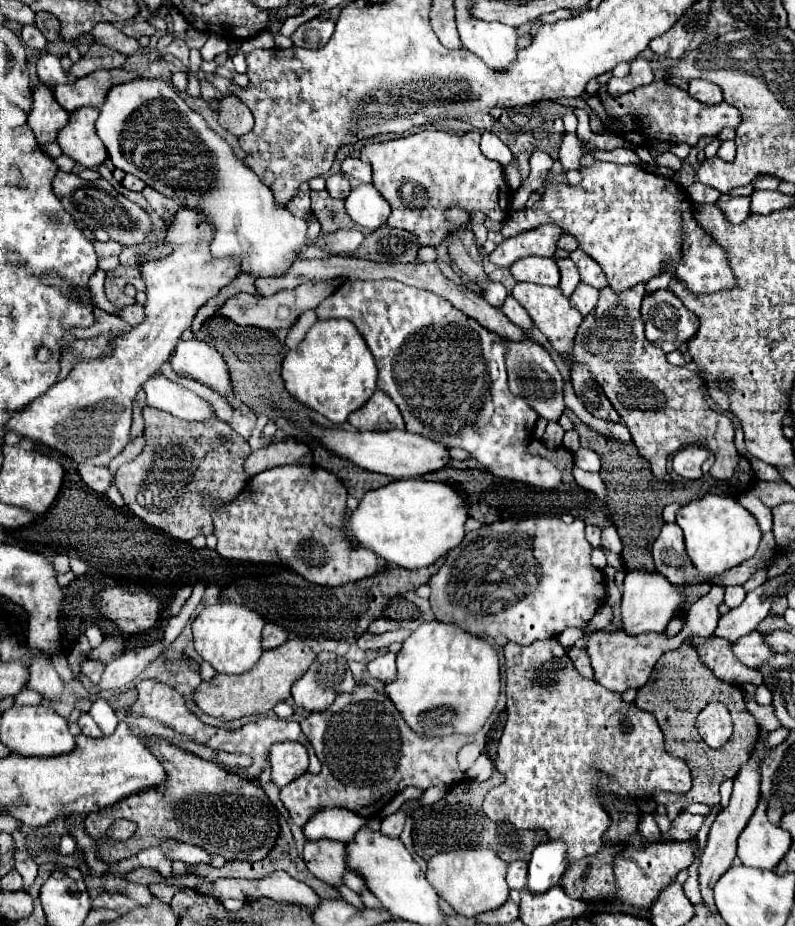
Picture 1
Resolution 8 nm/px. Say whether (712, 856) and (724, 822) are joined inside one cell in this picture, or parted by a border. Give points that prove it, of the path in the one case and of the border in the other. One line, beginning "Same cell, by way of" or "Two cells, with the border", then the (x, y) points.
Same cell, by way of (718, 855)

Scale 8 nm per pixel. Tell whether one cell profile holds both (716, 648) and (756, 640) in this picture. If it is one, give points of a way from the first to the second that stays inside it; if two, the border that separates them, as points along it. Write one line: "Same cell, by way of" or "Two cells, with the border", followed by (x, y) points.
Two cells, with the border (732, 644), (731, 649), (733, 650), (735, 657), (737, 657), (737, 659), (743, 665), (759, 670)

